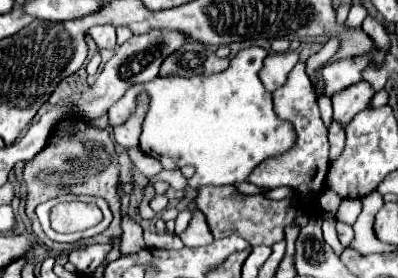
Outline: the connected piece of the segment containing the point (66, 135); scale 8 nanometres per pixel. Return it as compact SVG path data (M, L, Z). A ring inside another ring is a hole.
M60 126L56 134L52 134L52 142L36 158L24 162L22 180L26 182L26 216L32 222L32 232L36 238L48 248L58 252L70 252L78 247L85 247L98 243L112 244L114 240L122 238L120 228L120 196L118 196L118 182L120 182L120 164L118 156L114 152L114 142L110 140L110 134L98 126ZM62 194L86 194L86 196L100 196L108 202L114 222L103 233L94 237L74 243L60 244L52 242L44 230L40 228L40 222L36 218L36 206L46 202L48 198L62 196Z

